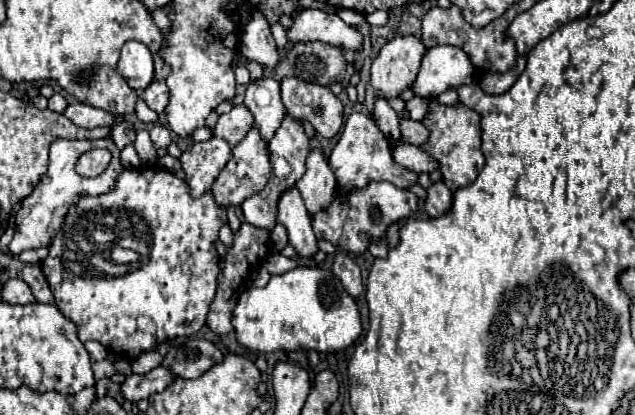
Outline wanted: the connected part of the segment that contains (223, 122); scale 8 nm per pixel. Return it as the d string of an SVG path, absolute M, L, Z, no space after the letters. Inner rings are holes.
M233 106L231 112L219 116L213 134L217 138L227 140L229 146L235 146L239 140L243 140L243 136L249 132L251 126L253 126L253 116L249 114L249 110L245 110L245 106Z

